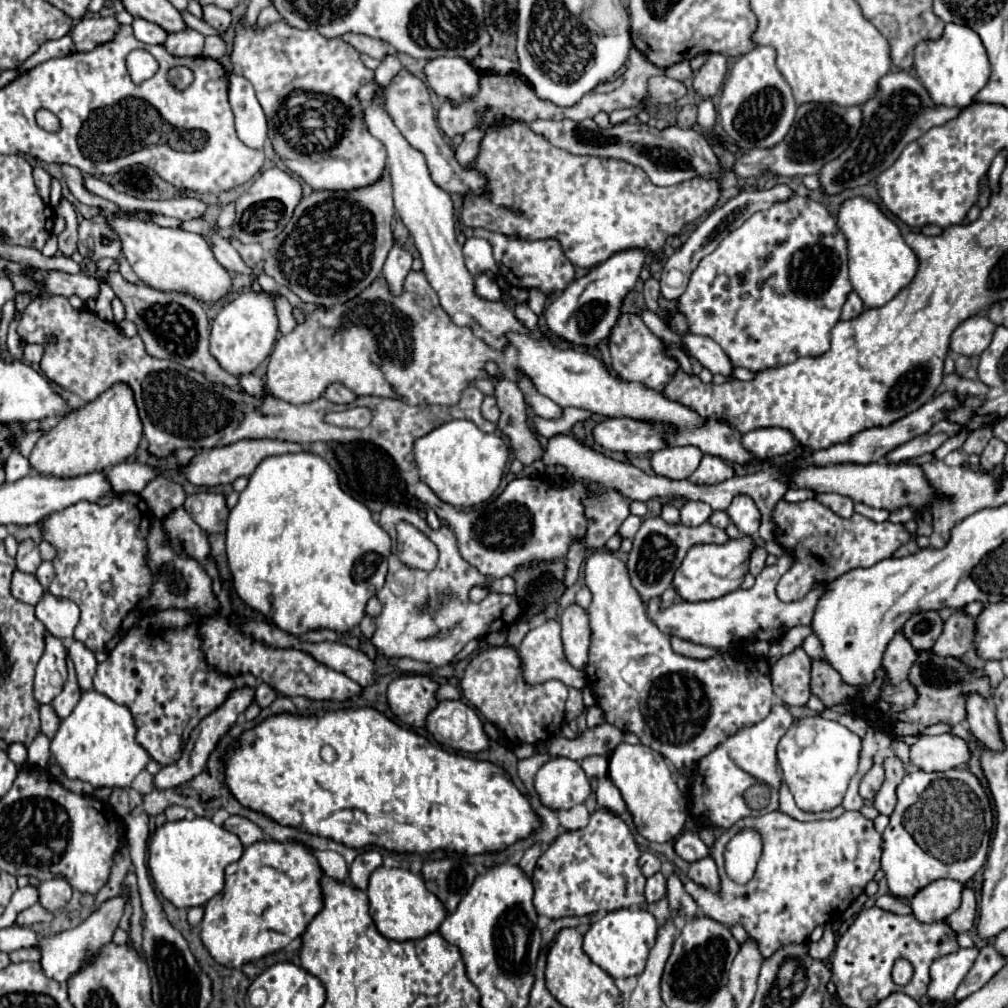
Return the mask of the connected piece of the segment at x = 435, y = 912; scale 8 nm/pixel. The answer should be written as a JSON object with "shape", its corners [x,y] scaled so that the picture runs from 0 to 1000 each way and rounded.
{"shape":[[[382,859],[374,861],[366,871],[364,891],[366,891],[366,905],[372,913],[374,923],[382,931],[390,931],[394,935],[422,931],[422,927],[430,927],[430,923],[436,923],[438,915],[443,911],[439,895],[422,881],[420,869],[400,861],[382,861]]]}

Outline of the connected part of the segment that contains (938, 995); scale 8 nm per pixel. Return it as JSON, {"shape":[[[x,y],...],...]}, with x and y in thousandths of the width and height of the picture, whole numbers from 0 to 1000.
{"shape":[[[965,938],[965,940],[951,940],[949,944],[928,952],[924,956],[924,976],[920,988],[928,994],[945,992],[949,978],[963,962],[969,946],[971,942]]]}

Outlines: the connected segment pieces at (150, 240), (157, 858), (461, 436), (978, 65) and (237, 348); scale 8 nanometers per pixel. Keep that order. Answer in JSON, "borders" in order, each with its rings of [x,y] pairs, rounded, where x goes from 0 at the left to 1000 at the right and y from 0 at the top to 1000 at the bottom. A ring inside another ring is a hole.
{"borders":[[[[98,208],[98,214],[102,214],[116,232],[122,254],[146,284],[160,290],[188,290],[199,300],[213,300],[229,288],[225,268],[213,258],[199,232],[191,232],[182,226],[162,226],[150,218],[114,214],[106,208]]],[[[207,812],[164,815],[154,823],[148,835],[148,865],[154,881],[176,901],[201,899],[221,883],[221,863],[241,847],[239,833]]],[[[447,417],[412,438],[412,458],[418,476],[443,500],[467,504],[483,498],[495,484],[505,444],[493,431],[481,431],[465,417]]],[[[938,24],[938,32],[932,40],[918,40],[908,46],[908,69],[926,101],[949,107],[961,105],[983,73],[973,38],[963,28],[951,24]]],[[[239,290],[225,300],[209,321],[209,351],[231,373],[251,369],[271,347],[277,329],[271,290]]]]}

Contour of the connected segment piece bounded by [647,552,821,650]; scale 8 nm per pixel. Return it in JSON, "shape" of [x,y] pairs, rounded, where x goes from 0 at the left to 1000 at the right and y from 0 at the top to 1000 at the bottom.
{"shape":[[[777,550],[771,560],[759,562],[749,575],[749,581],[743,585],[729,585],[717,593],[703,597],[672,597],[662,605],[654,605],[654,593],[646,595],[642,601],[644,613],[652,619],[652,623],[662,631],[672,631],[678,635],[686,635],[689,639],[705,641],[709,645],[721,645],[733,637],[747,635],[773,635],[783,623],[803,621],[807,615],[807,605],[814,593],[814,581],[809,579],[807,585],[797,595],[791,597],[775,597],[769,589],[771,577],[775,571],[787,562],[787,550]]]}

